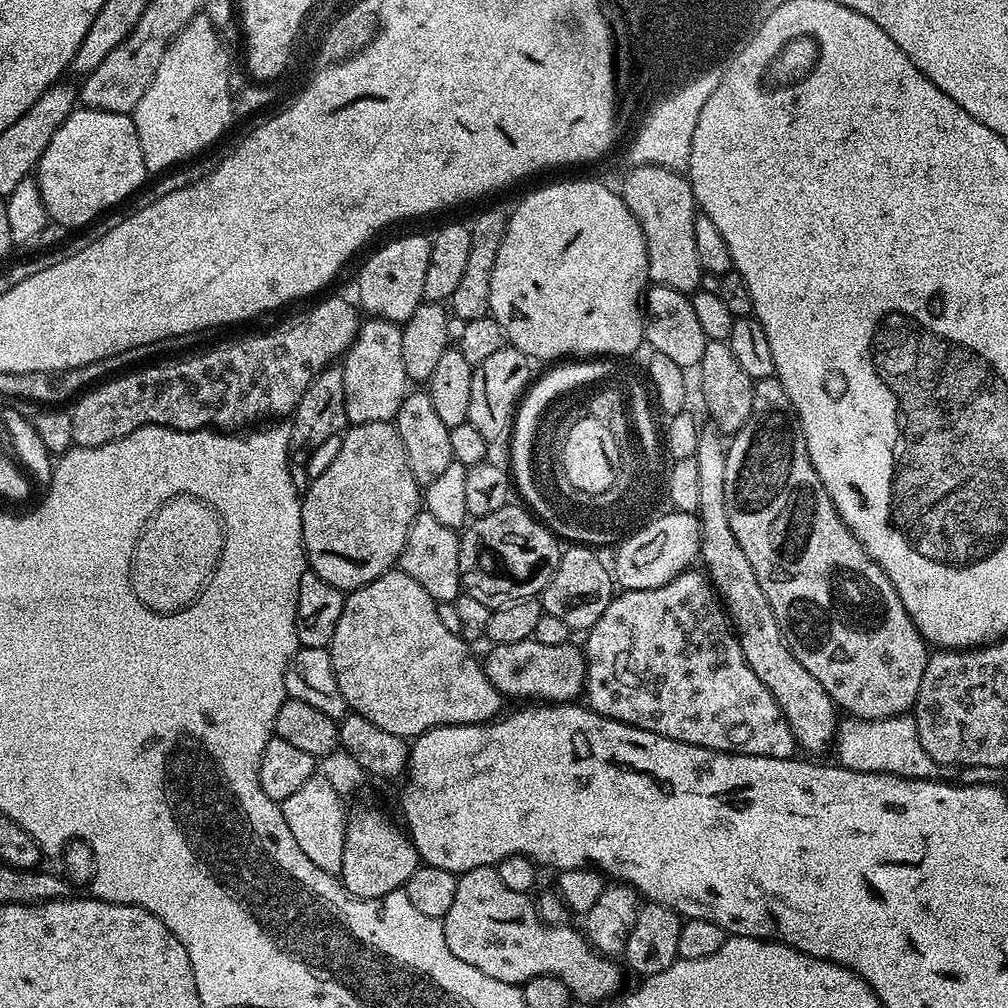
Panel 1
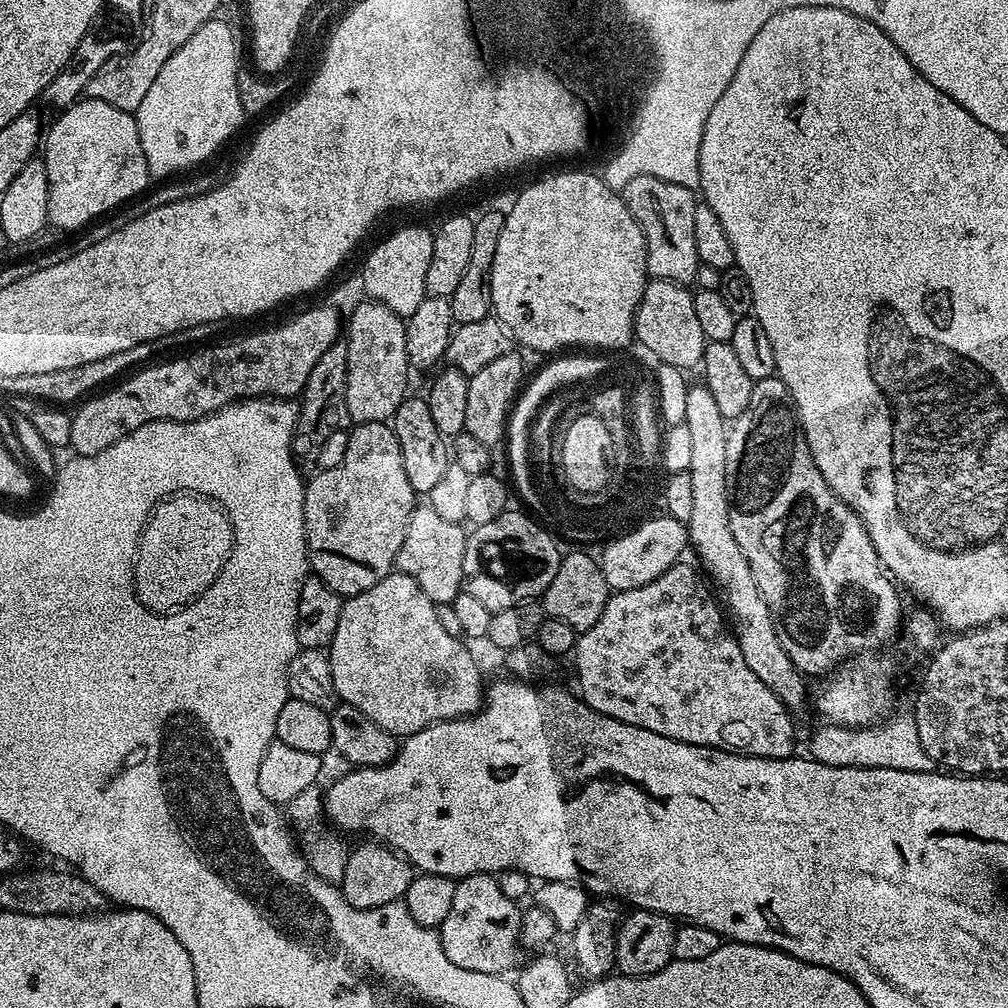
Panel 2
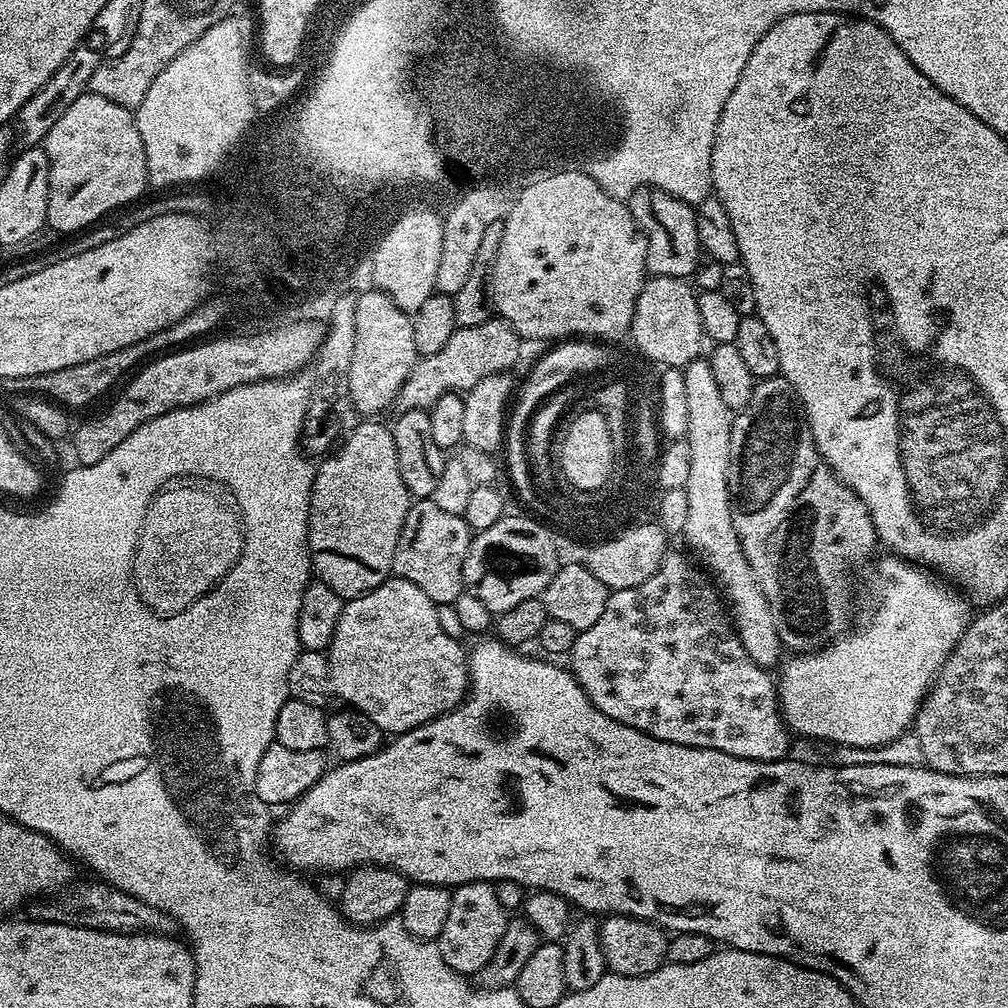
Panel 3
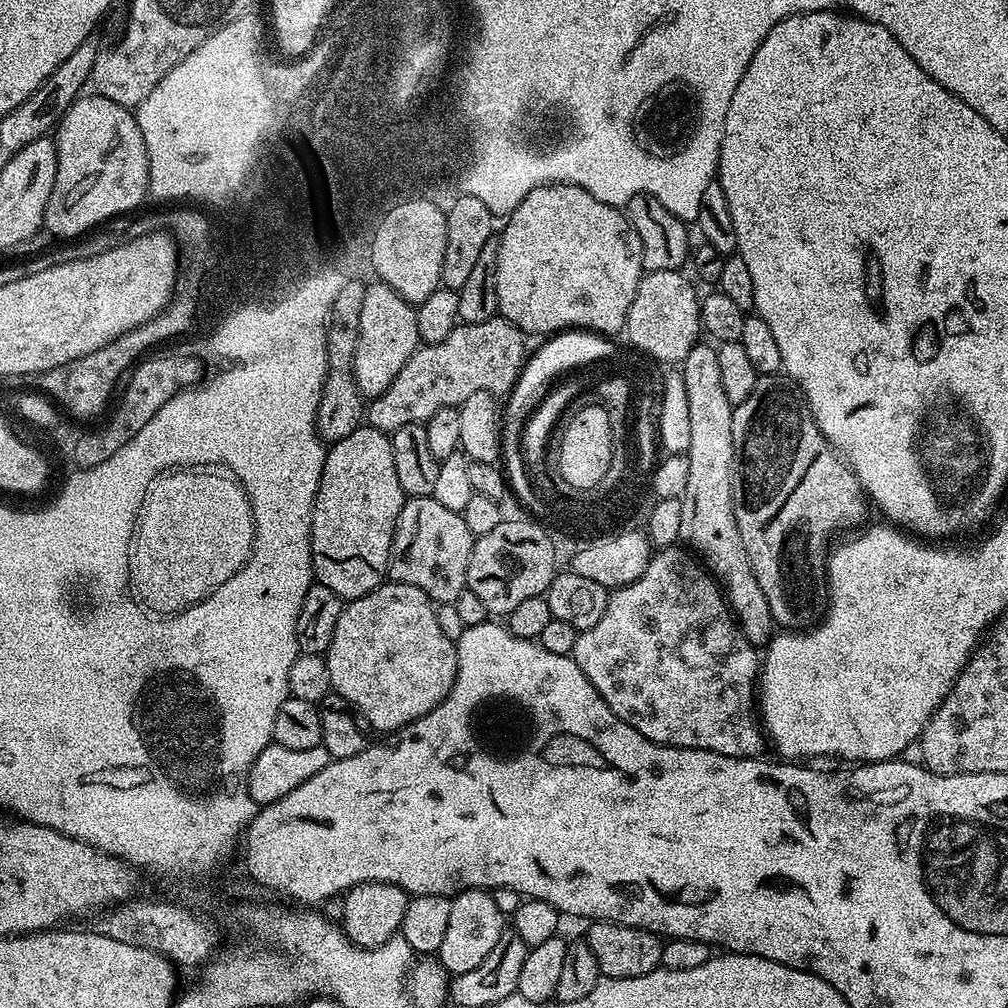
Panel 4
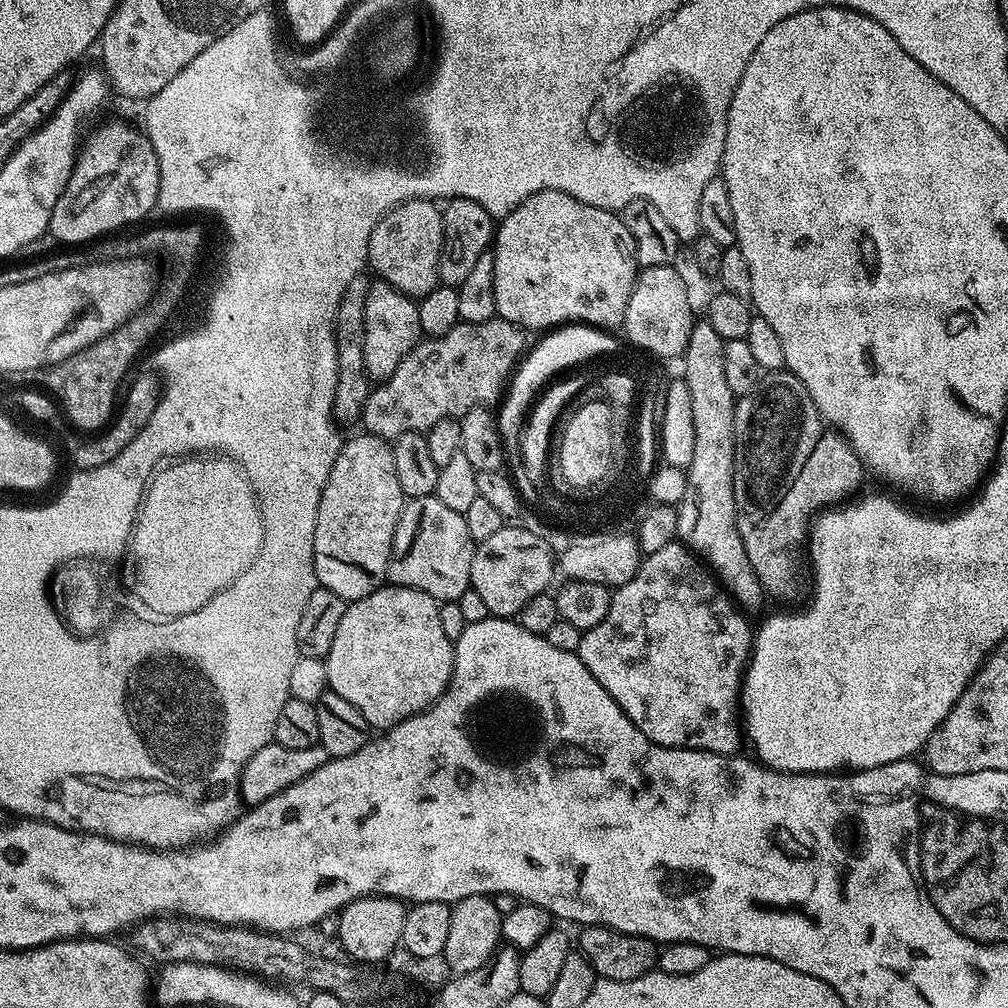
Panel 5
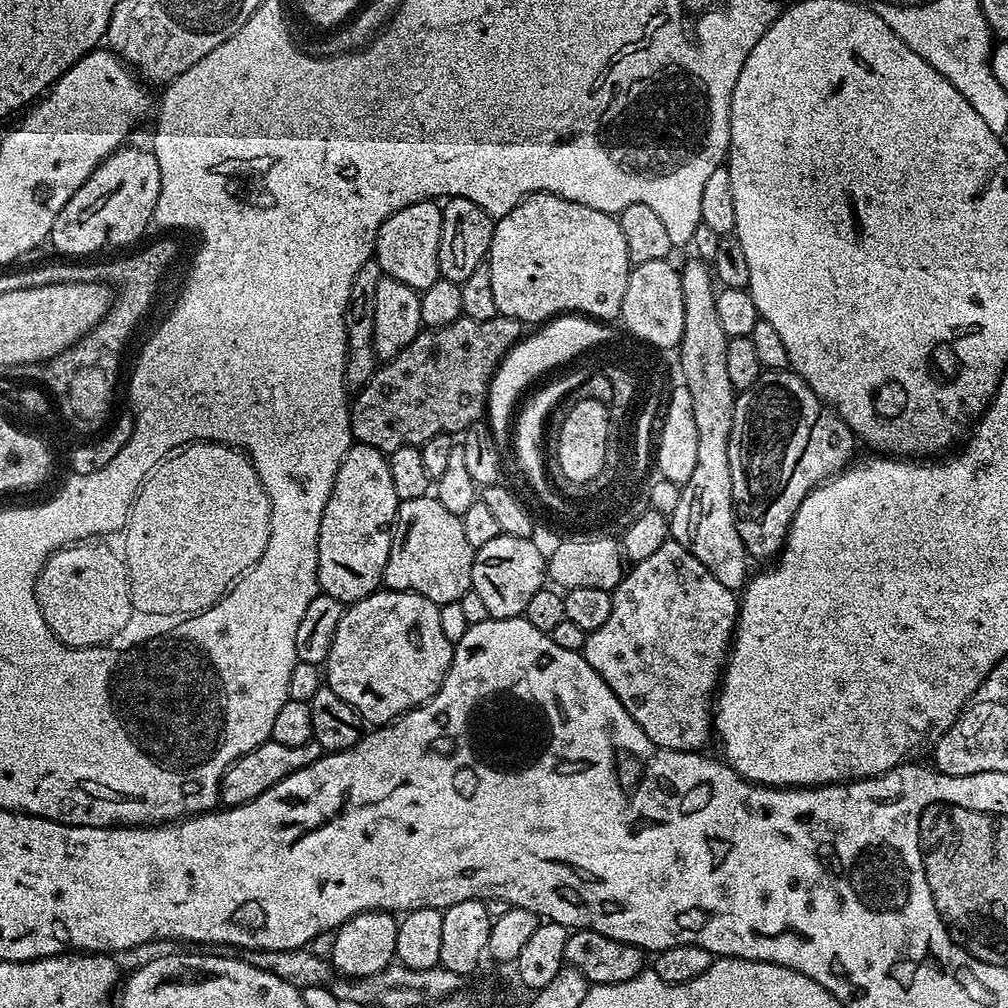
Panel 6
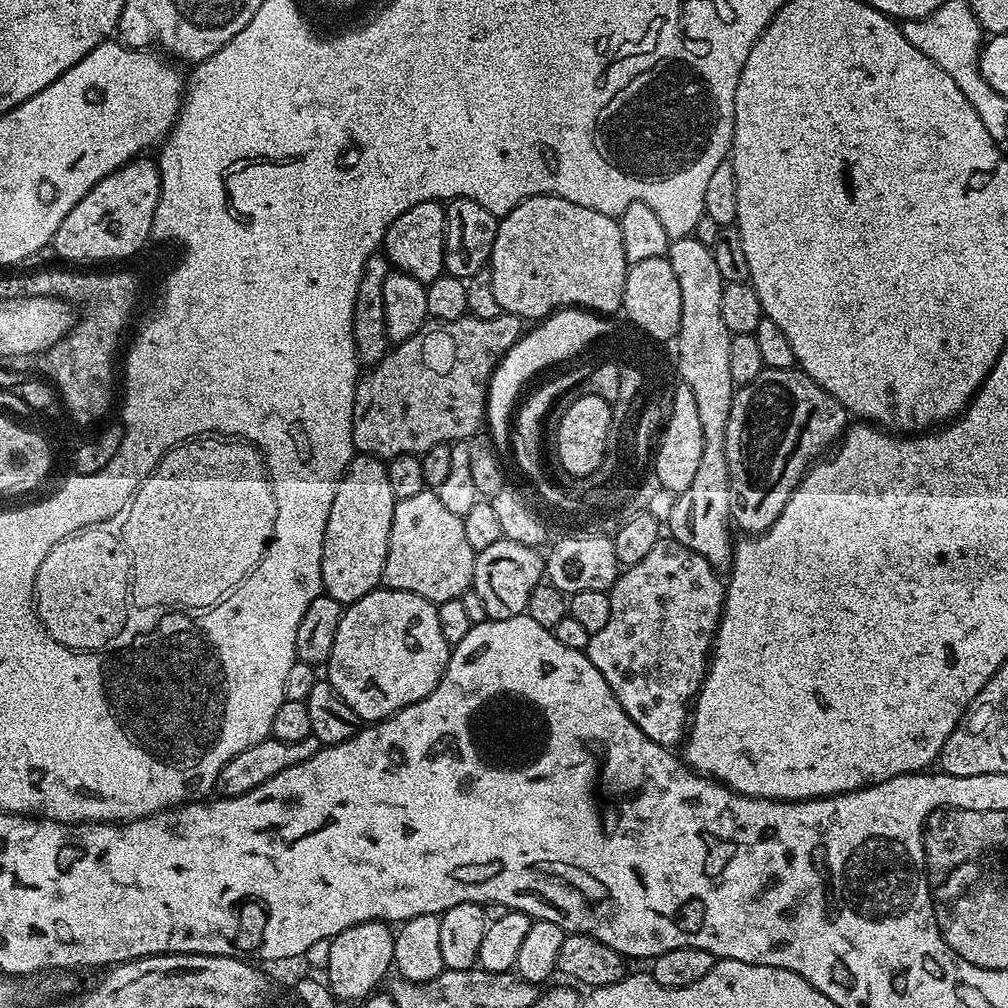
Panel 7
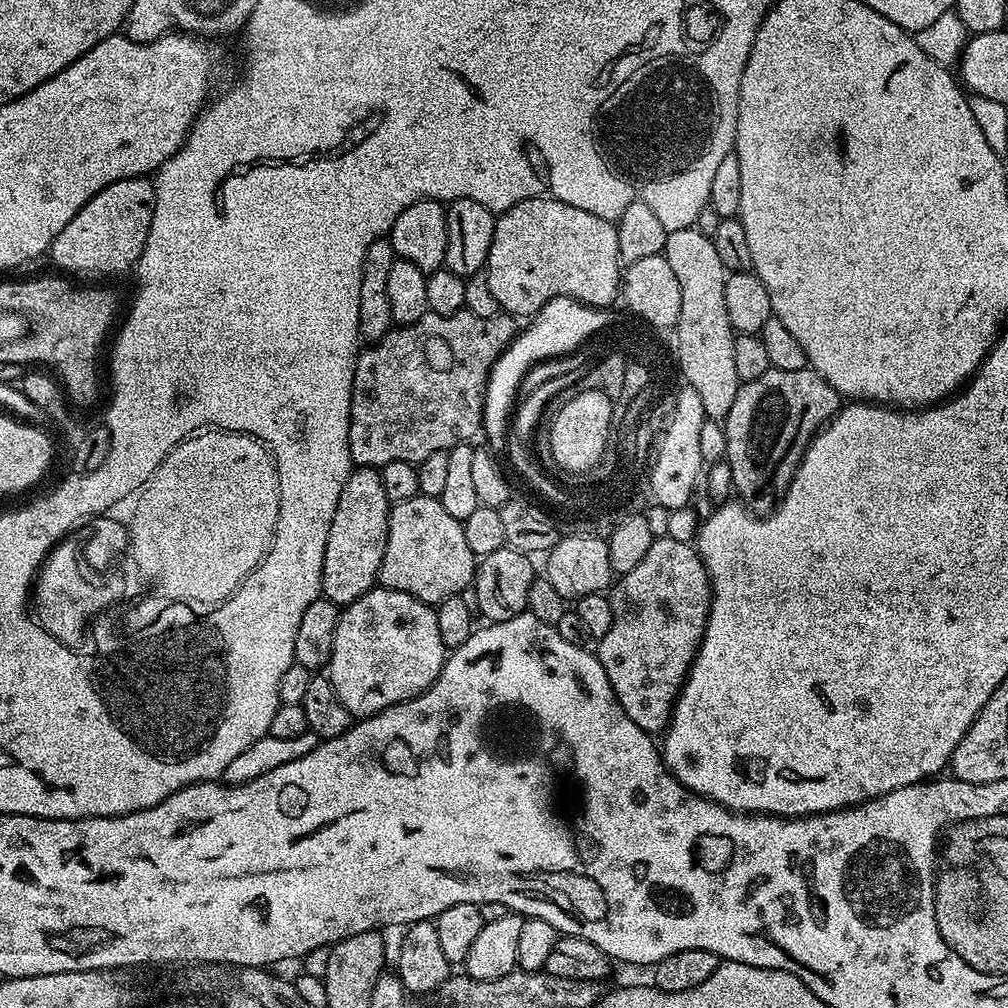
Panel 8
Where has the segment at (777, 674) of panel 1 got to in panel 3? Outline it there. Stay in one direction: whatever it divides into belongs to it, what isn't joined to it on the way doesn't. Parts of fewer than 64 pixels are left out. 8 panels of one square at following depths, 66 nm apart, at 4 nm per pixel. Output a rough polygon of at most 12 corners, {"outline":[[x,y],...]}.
{"outline":[[707,359],[682,371],[696,551],[746,654],[782,660],[770,602],[732,517],[734,413]]}

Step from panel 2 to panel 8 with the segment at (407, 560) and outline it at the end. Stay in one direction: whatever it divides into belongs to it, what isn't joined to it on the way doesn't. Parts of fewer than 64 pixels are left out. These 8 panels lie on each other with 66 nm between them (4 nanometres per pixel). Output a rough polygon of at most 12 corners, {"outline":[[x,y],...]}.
{"outline":[[439,498],[391,505],[379,587],[435,606],[478,558]]}

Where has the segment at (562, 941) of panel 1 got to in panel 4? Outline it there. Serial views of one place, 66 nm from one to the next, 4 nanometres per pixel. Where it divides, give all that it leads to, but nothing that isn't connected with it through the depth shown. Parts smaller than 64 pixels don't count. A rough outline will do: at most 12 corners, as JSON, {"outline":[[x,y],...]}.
{"outline":[[491,891],[451,897],[438,953],[453,977],[474,970],[506,931]]}

